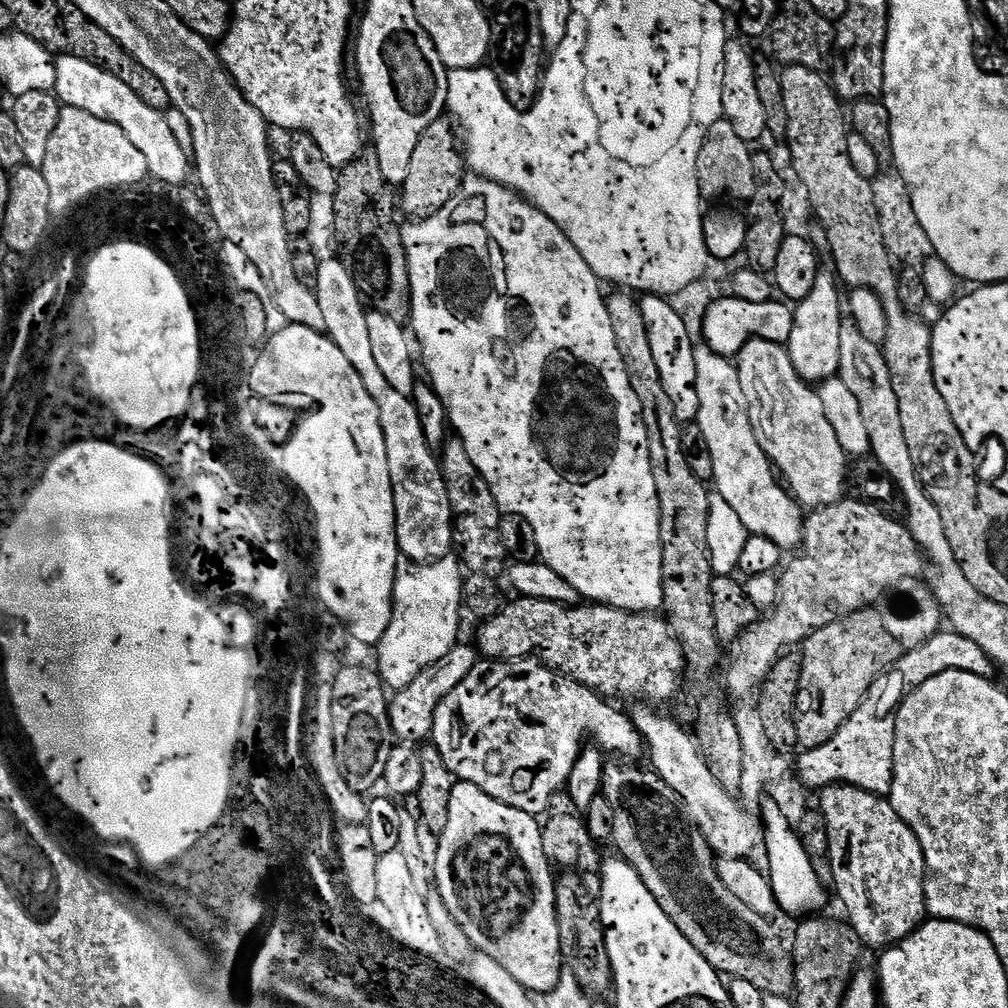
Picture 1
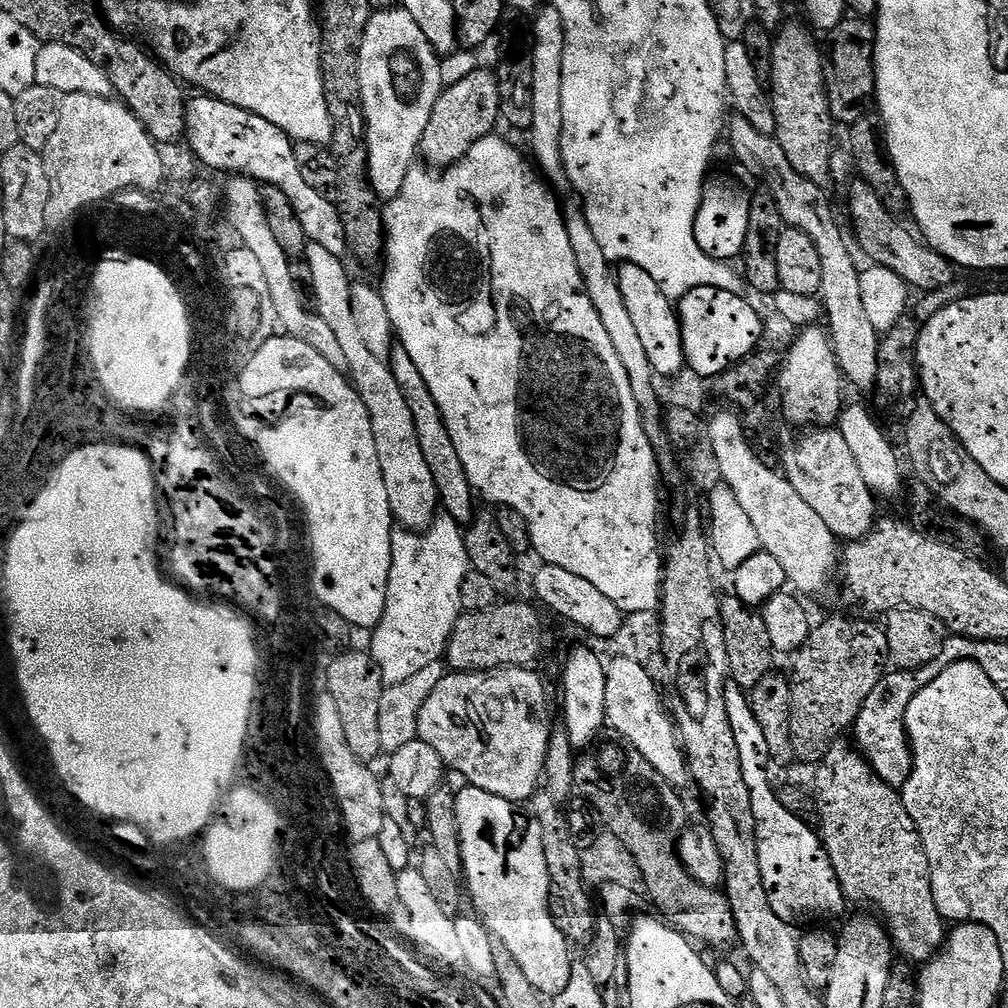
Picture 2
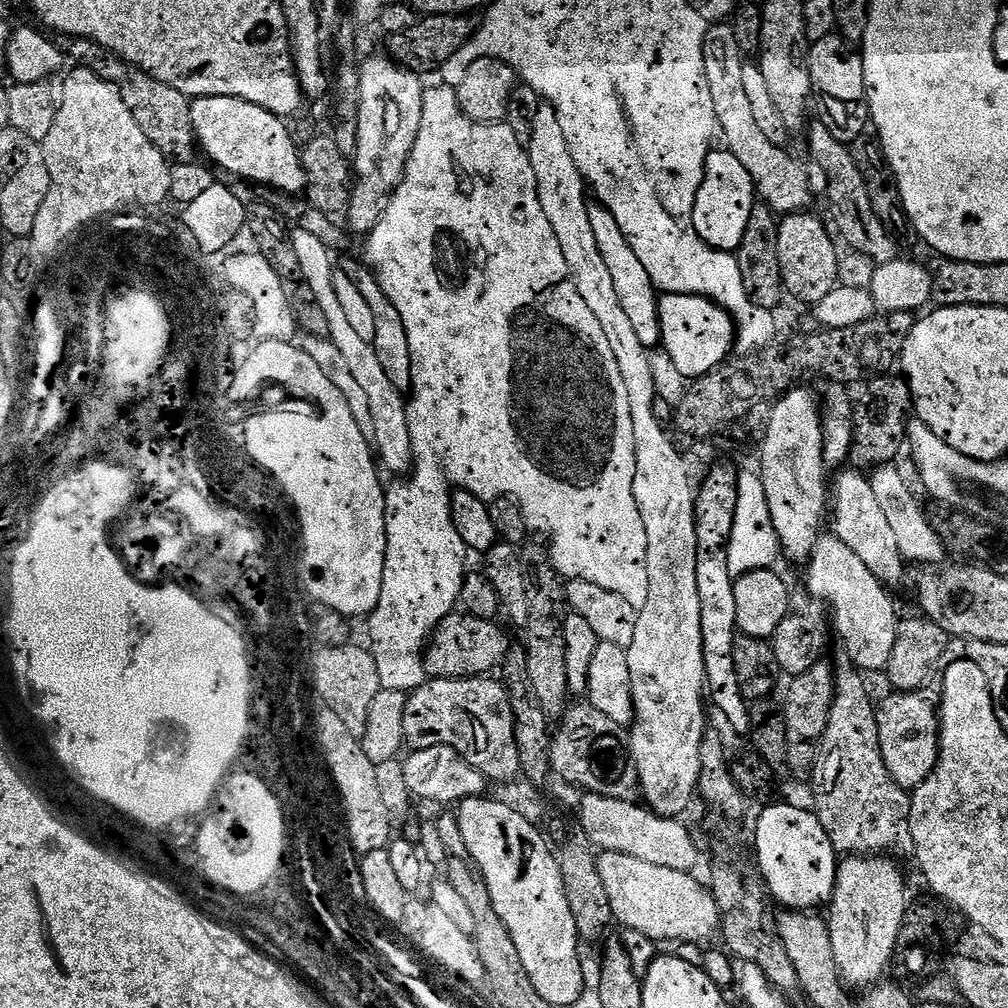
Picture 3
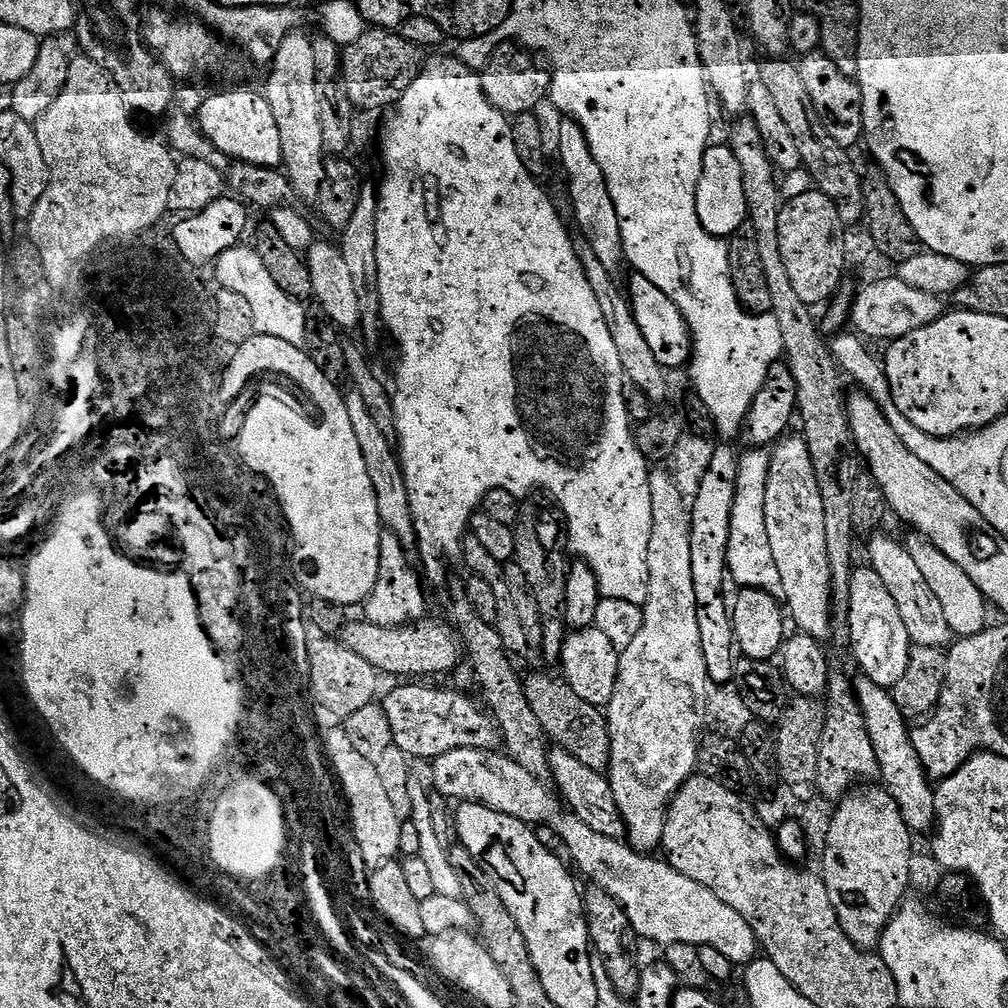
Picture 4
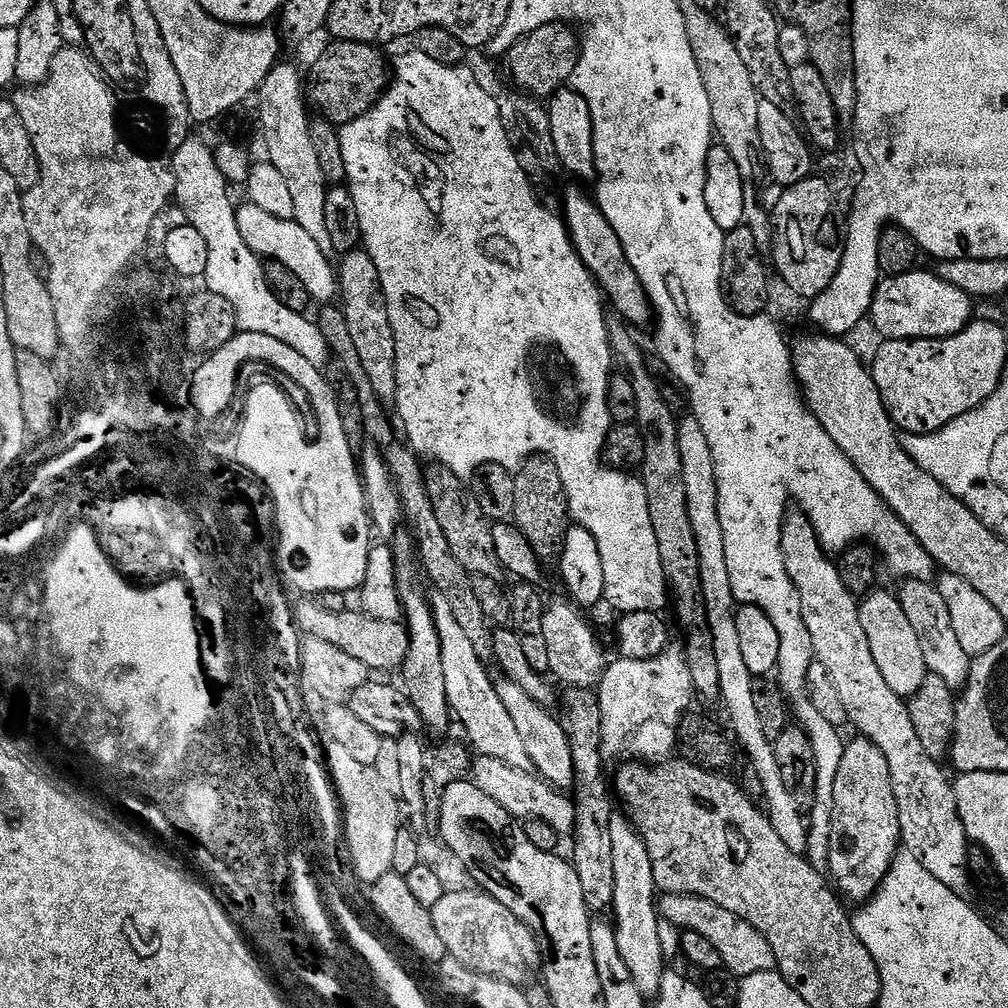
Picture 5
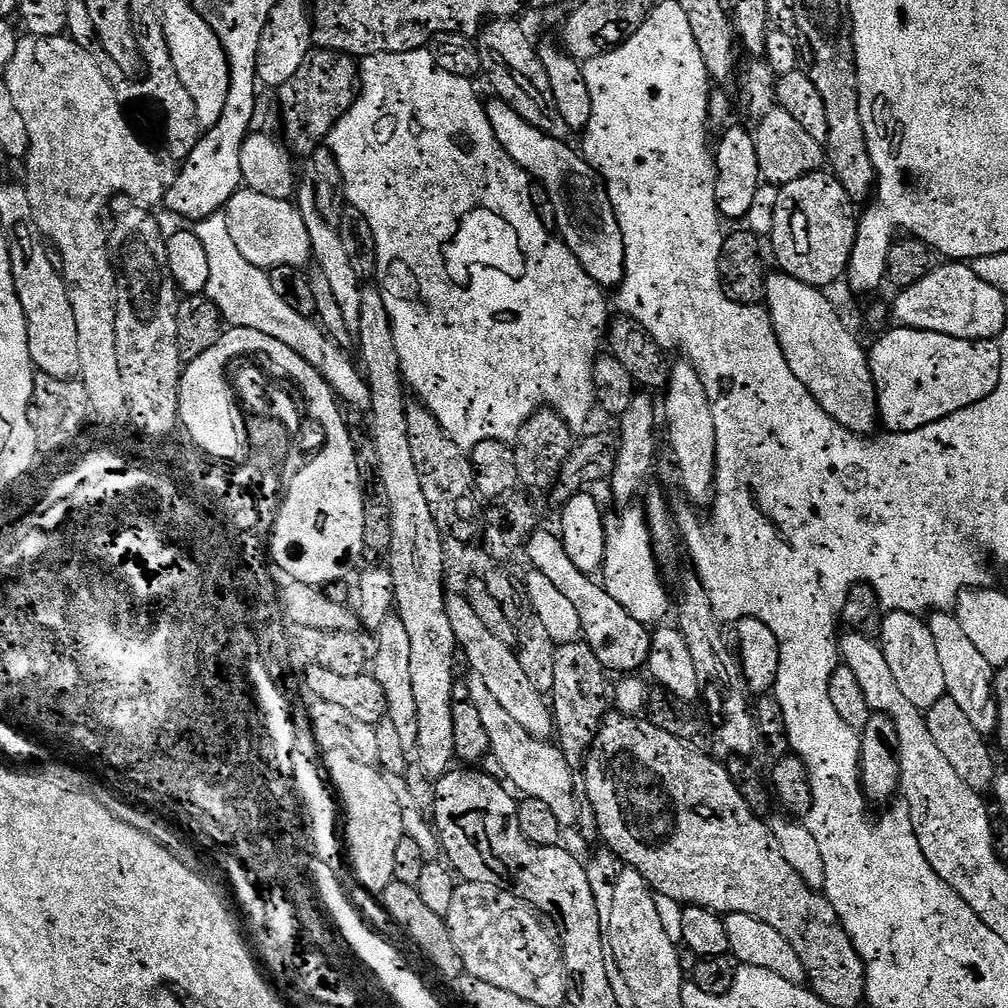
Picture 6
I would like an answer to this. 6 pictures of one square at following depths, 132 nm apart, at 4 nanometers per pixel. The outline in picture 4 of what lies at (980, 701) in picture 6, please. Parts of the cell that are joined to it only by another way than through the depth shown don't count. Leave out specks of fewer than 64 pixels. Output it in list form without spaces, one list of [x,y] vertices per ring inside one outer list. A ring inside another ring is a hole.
[[[876,534],[867,541],[867,563],[882,578],[886,590],[890,590],[890,598],[898,602],[898,614],[902,614],[902,623],[906,625],[906,634],[917,648],[944,648],[953,643],[950,622],[946,622],[946,613],[942,610],[942,602],[938,602],[934,590],[926,582],[922,570],[910,558],[907,547],[900,544],[892,536]]]

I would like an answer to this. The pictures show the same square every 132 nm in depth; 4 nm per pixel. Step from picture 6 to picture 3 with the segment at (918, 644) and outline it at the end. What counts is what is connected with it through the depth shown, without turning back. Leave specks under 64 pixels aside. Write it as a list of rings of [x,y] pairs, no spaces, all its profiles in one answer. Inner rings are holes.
[[[834,534],[821,535],[816,542],[816,549],[812,552],[812,559],[807,561],[808,588],[820,600],[825,600],[832,607],[832,620],[836,623],[836,632],[844,639],[843,647],[848,657],[857,668],[871,674],[879,670],[887,669],[890,662],[890,654],[894,654],[894,642],[896,641],[896,604],[888,597],[889,589],[880,583],[879,578],[870,574],[870,569],[846,542],[842,542]]]

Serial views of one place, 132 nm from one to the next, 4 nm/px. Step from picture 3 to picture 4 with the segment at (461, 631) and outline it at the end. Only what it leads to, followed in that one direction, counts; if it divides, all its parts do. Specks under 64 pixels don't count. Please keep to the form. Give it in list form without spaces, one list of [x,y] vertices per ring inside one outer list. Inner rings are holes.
[[[367,618],[360,620],[349,619],[344,628],[338,633],[340,643],[345,644],[354,654],[361,656],[370,666],[376,668],[377,673],[388,676],[404,676],[400,678],[428,678],[424,676],[440,676],[443,672],[455,673],[462,660],[462,644],[455,631],[447,623],[425,618],[413,620],[411,624],[402,626],[378,626]]]

